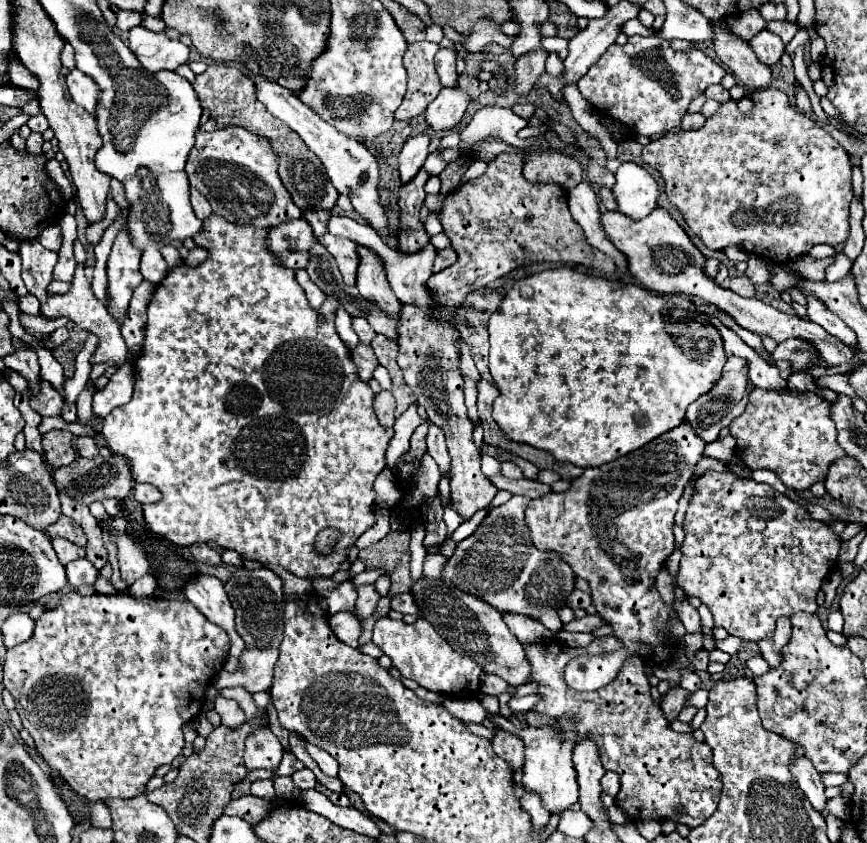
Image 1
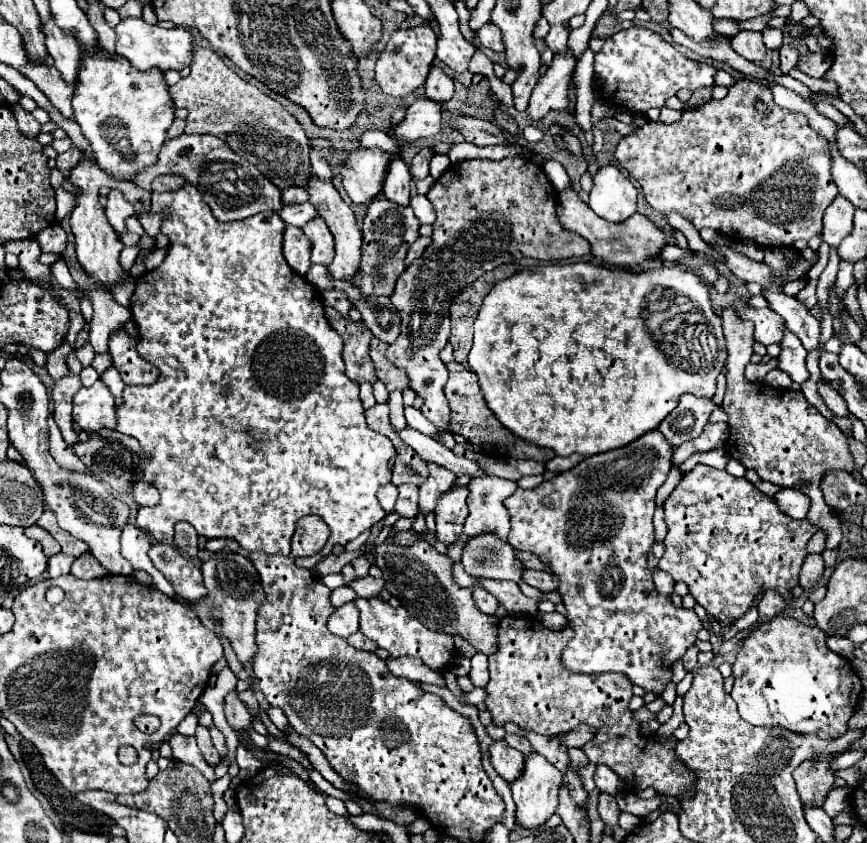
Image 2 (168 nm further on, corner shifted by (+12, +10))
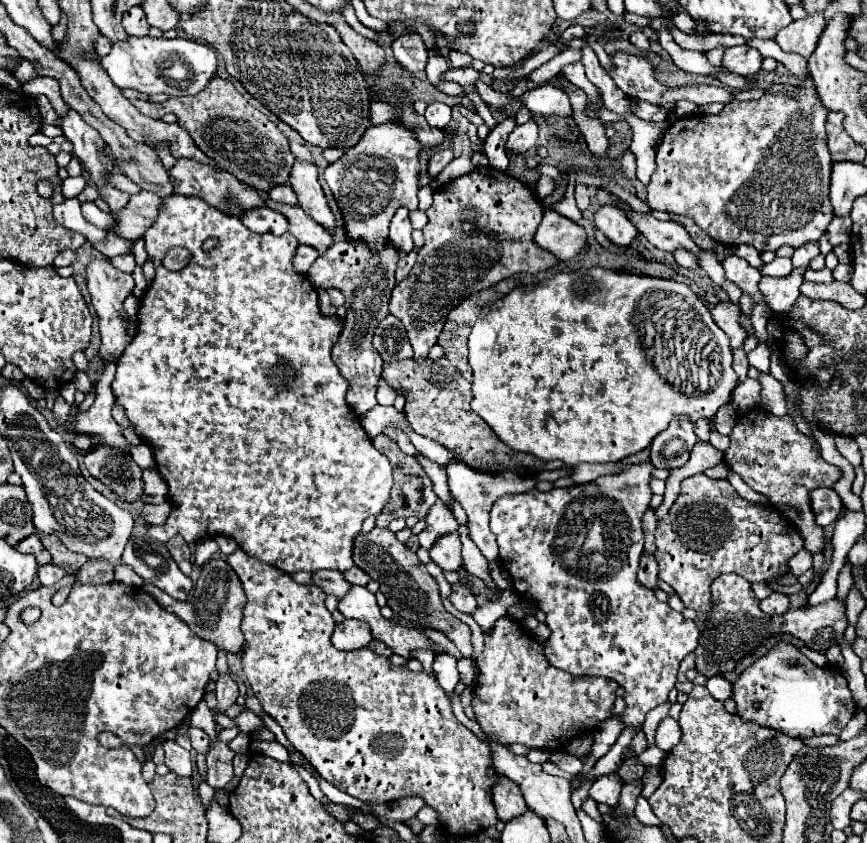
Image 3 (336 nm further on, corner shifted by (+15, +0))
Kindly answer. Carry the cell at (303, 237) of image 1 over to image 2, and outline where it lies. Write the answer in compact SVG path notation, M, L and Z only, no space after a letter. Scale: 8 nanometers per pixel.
M287 227L285 229L285 241L283 241L283 253L287 263L299 273L307 275L311 267L311 241L305 237L305 233L299 227Z

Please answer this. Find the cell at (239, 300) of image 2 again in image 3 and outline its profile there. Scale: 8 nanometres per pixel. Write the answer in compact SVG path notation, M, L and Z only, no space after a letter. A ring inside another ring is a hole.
M176 193L164 197L164 207L160 207L160 215L156 215L156 223L152 223L144 239L146 239L146 253L156 265L156 277L140 299L138 335L124 349L124 355L118 361L116 377L112 381L112 391L114 391L116 403L124 407L126 417L132 423L136 435L146 445L150 445L158 471L168 485L168 503L172 511L164 525L148 525L146 527L148 535L160 543L168 541L176 533L180 533L188 543L198 543L204 539L226 535L226 537L232 537L248 557L270 563L286 573L296 573L296 571L314 573L320 569L346 571L348 567L354 565L352 561L354 539L360 533L362 523L368 517L378 517L388 503L388 495L392 487L392 467L388 463L388 457L372 447L358 417L354 415L354 411L348 407L344 399L348 381L340 375L338 367L330 357L332 345L338 341L338 335L342 331L342 321L338 317L324 317L320 313L316 289L306 277L294 271L292 255L298 241L290 233L284 233L280 237L256 235L254 231L248 231L248 227L244 227L244 223L240 223L238 217L224 215L222 211L204 203L202 199L176 195ZM208 237L218 237L220 241L210 253L202 251L202 243ZM166 247L188 249L192 253L190 263L180 271L166 269L162 265Z

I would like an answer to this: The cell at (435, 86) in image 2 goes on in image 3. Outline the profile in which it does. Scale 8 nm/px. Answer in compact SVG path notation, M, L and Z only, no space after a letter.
M432 101L432 103L428 103L424 117L428 119L428 123L432 127L440 127L442 129L442 127L446 127L450 123L450 113L452 113L452 109L446 103Z

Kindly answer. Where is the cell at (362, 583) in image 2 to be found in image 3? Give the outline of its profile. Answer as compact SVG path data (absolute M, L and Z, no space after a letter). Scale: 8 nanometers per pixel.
M316 571L314 583L328 595L334 595L336 599L342 599L352 589L352 583L344 579L340 571Z

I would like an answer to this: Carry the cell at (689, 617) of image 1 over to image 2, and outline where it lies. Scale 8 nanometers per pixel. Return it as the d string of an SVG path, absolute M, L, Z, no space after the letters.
M655 569L653 571L653 581L655 581L655 587L659 589L659 593L663 593L663 595L671 595L673 593L675 581L669 577L669 573Z

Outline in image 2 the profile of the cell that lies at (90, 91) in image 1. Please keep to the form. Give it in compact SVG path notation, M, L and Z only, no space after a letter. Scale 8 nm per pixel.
M53 17L49 21L41 23L41 31L45 35L47 51L55 59L55 67L61 71L61 75L63 75L63 79L67 83L75 83L79 57L81 57L81 51L77 47L75 37L71 35L71 31L61 29L53 21Z

